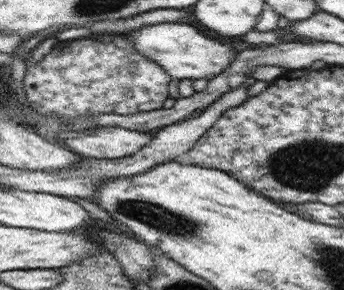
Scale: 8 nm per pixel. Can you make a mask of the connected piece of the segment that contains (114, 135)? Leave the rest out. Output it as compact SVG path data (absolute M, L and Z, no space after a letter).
M121 126L98 128L91 134L64 139L72 152L90 158L124 158L140 152L152 142L153 133Z

